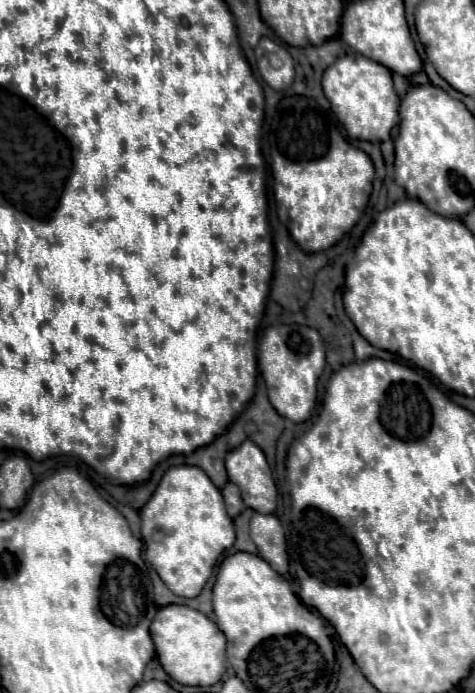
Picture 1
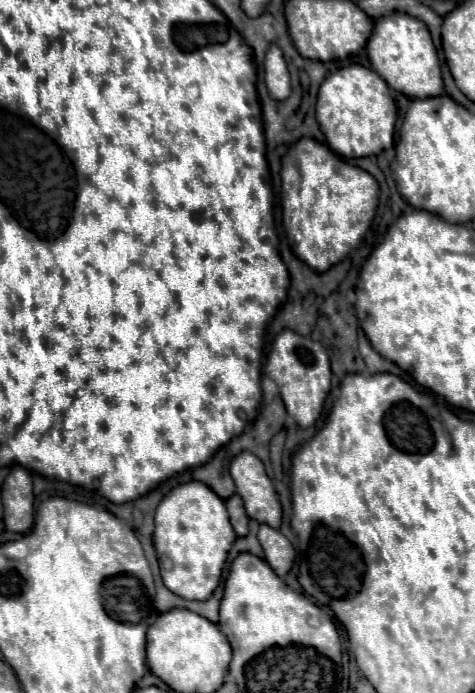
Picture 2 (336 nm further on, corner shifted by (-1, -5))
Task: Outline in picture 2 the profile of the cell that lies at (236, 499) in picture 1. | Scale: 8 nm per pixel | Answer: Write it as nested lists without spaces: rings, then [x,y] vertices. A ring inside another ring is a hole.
[[[238,494],[230,496],[226,500],[226,508],[228,508],[228,514],[230,514],[230,522],[234,526],[234,532],[238,536],[246,536],[248,534],[248,516],[244,512],[244,504],[242,504],[240,496]]]

